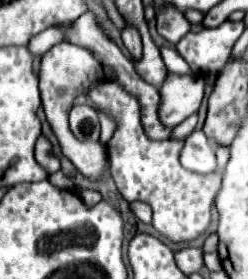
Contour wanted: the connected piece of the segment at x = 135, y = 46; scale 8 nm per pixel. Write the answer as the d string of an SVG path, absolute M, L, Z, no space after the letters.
M125 24L121 34L123 34L123 44L127 46L127 50L133 54L135 60L139 60L141 58L141 36L139 36L139 30L133 24Z

